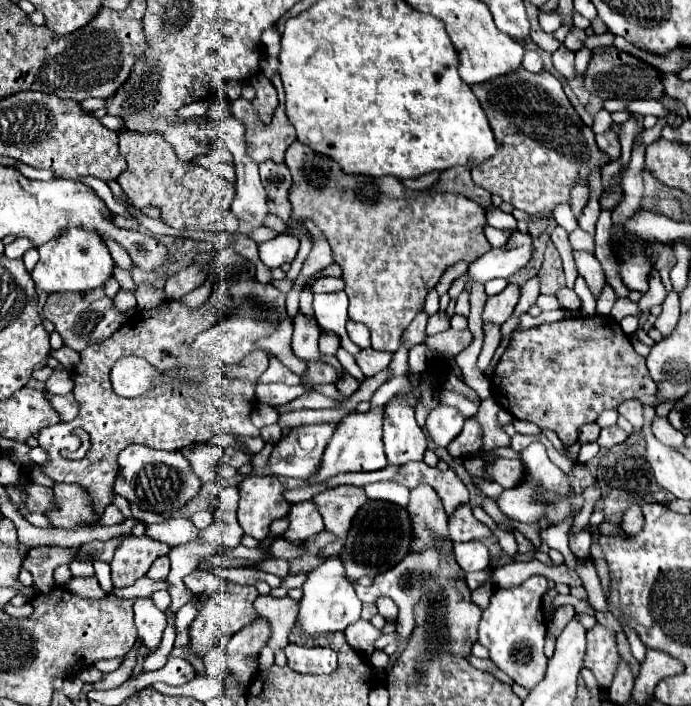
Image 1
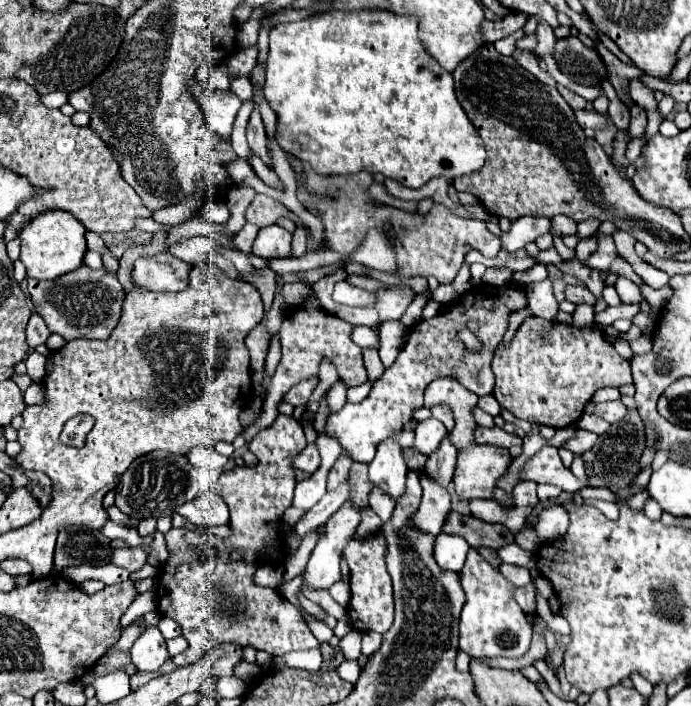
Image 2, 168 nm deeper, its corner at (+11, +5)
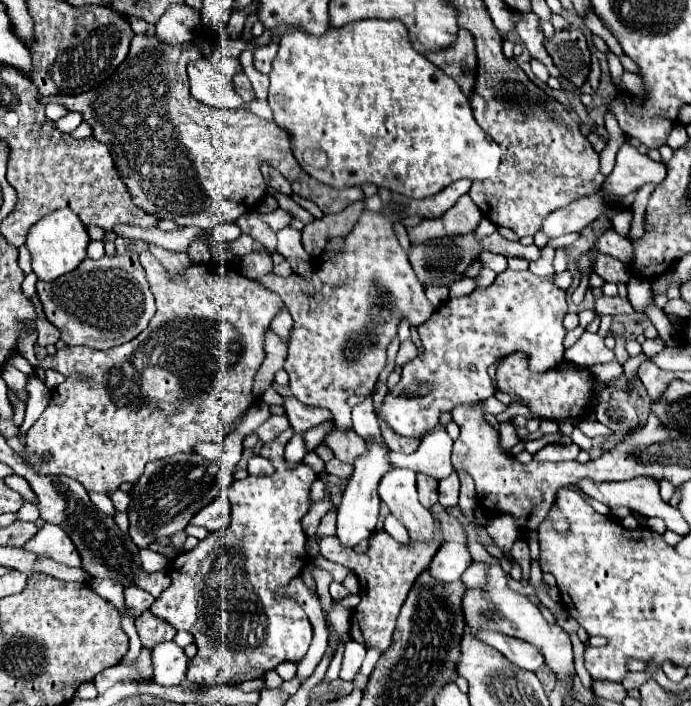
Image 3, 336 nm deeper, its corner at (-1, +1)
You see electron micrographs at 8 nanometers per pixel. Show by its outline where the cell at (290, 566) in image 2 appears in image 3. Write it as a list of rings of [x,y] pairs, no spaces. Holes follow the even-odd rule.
[[[438,429],[422,437],[418,451],[410,455],[390,453],[390,461],[394,467],[404,467],[414,473],[424,473],[440,481],[454,471],[450,463],[450,453],[452,453],[452,439],[444,429]]]

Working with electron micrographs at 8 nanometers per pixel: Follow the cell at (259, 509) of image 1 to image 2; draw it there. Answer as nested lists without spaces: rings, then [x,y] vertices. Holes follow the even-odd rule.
[[[278,415],[272,427],[260,431],[248,443],[248,449],[258,457],[258,465],[238,467],[220,475],[216,493],[230,507],[232,535],[228,539],[196,535],[186,529],[170,529],[166,533],[170,557],[158,577],[158,611],[164,617],[174,619],[188,641],[188,649],[172,659],[176,665],[182,667],[194,663],[222,641],[236,641],[244,647],[252,645],[276,657],[290,651],[318,647],[316,637],[298,615],[298,609],[286,601],[280,591],[256,587],[252,581],[254,571],[262,563],[272,563],[272,559],[280,559],[284,553],[284,547],[266,549],[266,545],[272,543],[272,535],[278,535],[278,531],[270,529],[268,523],[280,521],[282,513],[292,505],[296,485],[292,455],[302,451],[304,443],[306,437],[302,425],[292,417]],[[200,549],[208,549],[210,553],[204,553],[204,559],[194,557]],[[178,569],[192,571],[178,577]]]

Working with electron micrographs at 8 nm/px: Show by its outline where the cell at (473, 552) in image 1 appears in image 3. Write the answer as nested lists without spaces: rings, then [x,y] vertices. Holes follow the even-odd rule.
[[[446,543],[434,555],[432,563],[428,565],[428,573],[434,579],[442,581],[442,583],[460,581],[460,575],[468,569],[470,561],[472,561],[472,557],[470,557],[466,545],[462,545],[462,543]]]

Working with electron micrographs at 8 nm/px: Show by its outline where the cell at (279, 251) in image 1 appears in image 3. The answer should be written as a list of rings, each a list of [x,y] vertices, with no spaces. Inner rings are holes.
[[[286,227],[282,231],[278,231],[278,247],[276,251],[280,255],[286,257],[286,261],[292,265],[294,273],[308,277],[312,271],[312,263],[310,263],[310,255],[304,251],[302,241],[300,241],[300,231]]]

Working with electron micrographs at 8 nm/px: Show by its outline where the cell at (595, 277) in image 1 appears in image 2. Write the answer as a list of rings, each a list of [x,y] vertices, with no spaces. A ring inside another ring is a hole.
[[[578,305],[576,311],[574,311],[574,321],[572,325],[574,327],[586,327],[586,325],[592,325],[594,323],[594,307],[590,305]]]

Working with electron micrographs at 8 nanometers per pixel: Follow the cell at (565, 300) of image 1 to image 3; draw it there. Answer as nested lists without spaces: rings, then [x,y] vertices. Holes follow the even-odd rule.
[[[602,295],[596,299],[596,313],[598,315],[618,315],[618,313],[632,313],[632,305],[628,299],[622,297],[606,297]]]

